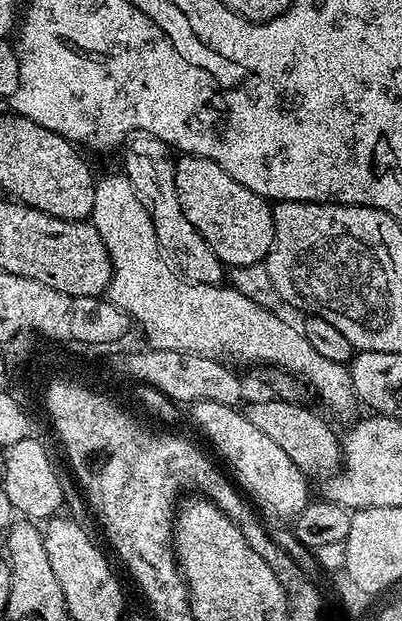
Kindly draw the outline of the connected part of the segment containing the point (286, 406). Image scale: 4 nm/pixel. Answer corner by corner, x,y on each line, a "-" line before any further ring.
271,397
261,403
252,403
246,407
246,414
270,441
276,442
285,453
298,465
298,469
309,477
315,475
331,476
339,472
342,466
342,443
332,432
332,427
320,415
315,415
308,407
303,407
303,402
291,399

